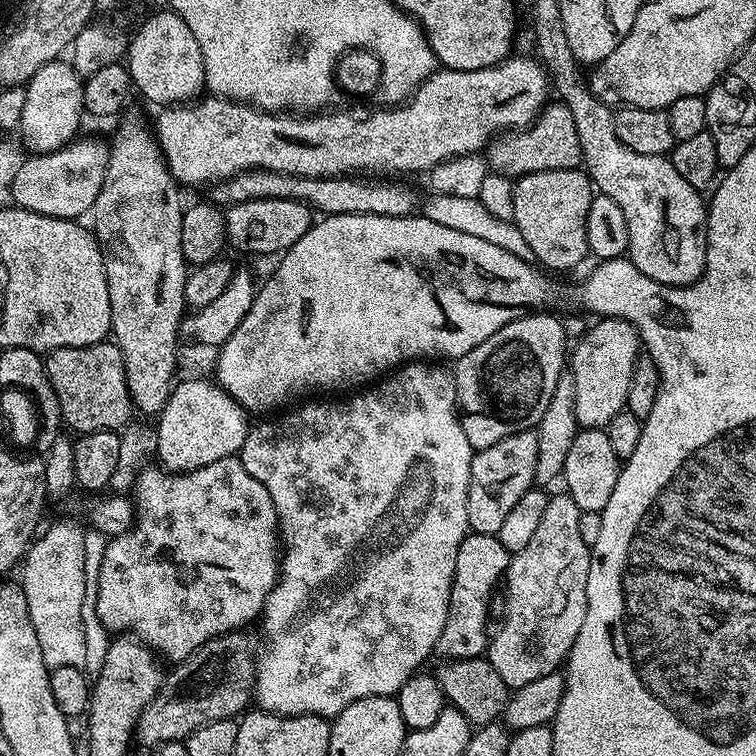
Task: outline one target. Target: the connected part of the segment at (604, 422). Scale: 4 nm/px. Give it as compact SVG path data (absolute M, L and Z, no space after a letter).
M600 318L596 325L570 352L570 371L574 378L574 414L580 428L607 429L614 414L625 411L630 390L630 378L642 352L636 328L625 320Z

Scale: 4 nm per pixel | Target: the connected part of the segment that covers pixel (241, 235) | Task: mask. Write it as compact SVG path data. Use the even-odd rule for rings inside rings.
M258 198L233 204L224 213L224 232L228 236L228 244L240 252L257 252L260 256L268 256L271 252L282 254L294 246L294 242L298 242L298 238L302 238L313 223L313 209L286 198Z

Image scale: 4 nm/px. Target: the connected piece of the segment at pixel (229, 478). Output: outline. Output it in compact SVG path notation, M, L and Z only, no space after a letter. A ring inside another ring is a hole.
M239 455L218 458L218 462L210 462L210 466L202 466L189 472L169 472L163 467L141 467L134 485L134 507L136 519L131 530L120 536L113 536L106 546L106 554L102 558L102 566L98 570L98 594L96 609L102 626L109 634L131 634L141 640L157 657L165 661L179 662L185 660L198 646L210 642L228 632L234 632L245 627L247 620L255 621L264 611L264 603L270 590L276 584L278 575L278 549L281 547L276 523L274 504L270 502L270 494L266 494L266 486L258 482L258 478L250 478L246 474L246 466L242 466Z

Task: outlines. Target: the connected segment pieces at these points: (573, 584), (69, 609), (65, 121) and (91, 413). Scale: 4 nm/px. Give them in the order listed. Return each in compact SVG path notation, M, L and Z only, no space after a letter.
M567 494L549 495L548 505L542 513L542 519L538 530L530 538L530 543L522 550L511 553L508 570L504 573L502 581L502 592L504 588L504 621L500 624L500 629L491 633L486 649L486 659L494 666L494 670L498 670L498 675L502 677L502 682L508 684L509 689L515 690L526 686L526 682L535 682L537 678L542 678L546 674L557 671L567 661L568 652L574 646L574 638L578 638L578 630L582 630L582 622L586 618L586 578L590 574L590 562L592 561L592 553L590 545L582 542L582 533L578 522L580 521L580 508L574 502L574 498L570 498Z
M58 522L43 532L29 545L22 562L20 585L26 594L27 610L38 634L43 661L48 668L74 666L83 669L86 660L86 638L82 627L82 602L85 598L85 531L72 522Z
M67 59L51 60L30 78L24 88L26 106L22 106L22 118L18 135L32 154L53 152L77 139L80 119L85 119L84 80Z
M114 342L59 348L47 353L44 372L48 375L54 394L58 394L58 406L63 423L73 428L73 433L119 433L134 416L132 399L126 386L126 370L119 346Z

